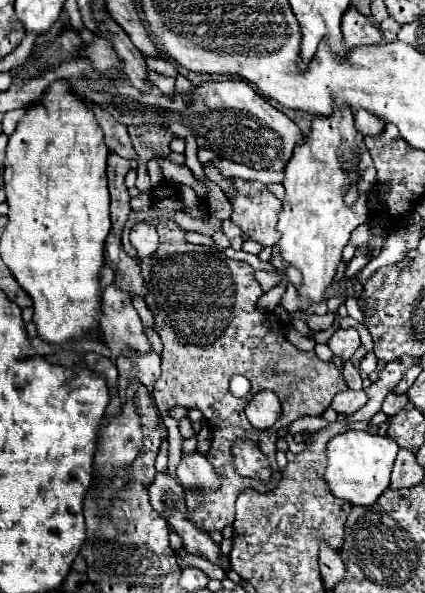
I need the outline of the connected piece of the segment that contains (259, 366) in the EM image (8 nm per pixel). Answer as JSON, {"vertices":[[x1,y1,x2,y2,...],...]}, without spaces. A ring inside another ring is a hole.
{"vertices":[[162,186,156,188,156,192,152,194,154,198,164,198,164,200,156,200,152,210,158,210,158,214,152,214,152,210,148,212,132,212,130,214,130,228,124,228,122,234,122,246,124,252,132,258,136,256,136,250,132,248,128,236,134,224,138,222,148,222,154,224,160,236,160,246,152,256,140,258,138,266,142,270,142,278,144,278,144,286,148,288,148,296,146,296,146,306,148,310,154,314,154,324,152,328,156,328,156,332,160,334,162,340,162,376,156,380,154,384,154,400,156,406,160,410,160,414,170,412,174,406,182,406,187,409,198,409,206,418,207,423,212,431,212,442,210,452,208,452,208,460,210,464,216,468,218,476,224,480,224,484,220,486,220,492,212,492,212,496,208,496,208,500,196,500,196,496,188,496,186,492,186,504,188,504,188,514,192,516,192,522,196,522,196,526,204,532,210,530,222,530,224,526,230,526,234,522,234,502,236,496,244,490,244,488,256,488,258,492,266,492,270,490,270,482,264,480,256,480,256,478,246,478,240,476,234,470,234,462,230,448,234,446,234,440,252,440,260,446,260,450,264,452,264,456,270,462,272,468,272,478,278,482,280,480,280,470,276,466,276,432,282,426,290,426,294,420,302,418,302,416,322,416,324,410,332,404,334,394,346,390,346,380,342,376,342,370,338,370,332,362,324,362,316,356,316,352,302,352,296,346,292,346,286,338,284,332,280,328,280,322,276,320,276,316,264,314,256,308,256,300,262,294,260,284,254,280,254,270,250,264,246,262,236,262,230,258,224,258,220,252,204,248,204,246,194,246,188,244,184,240,184,230,176,226,176,222,172,220,170,212,170,198,174,196,174,192,164,190],[234,374,242,374,250,380,252,390,250,394,260,392,262,388,270,388,282,402,282,420,280,424,274,424,268,431,261,431,253,428,246,418,244,418,244,406,246,406,246,398,234,398,228,390,228,380]]}

